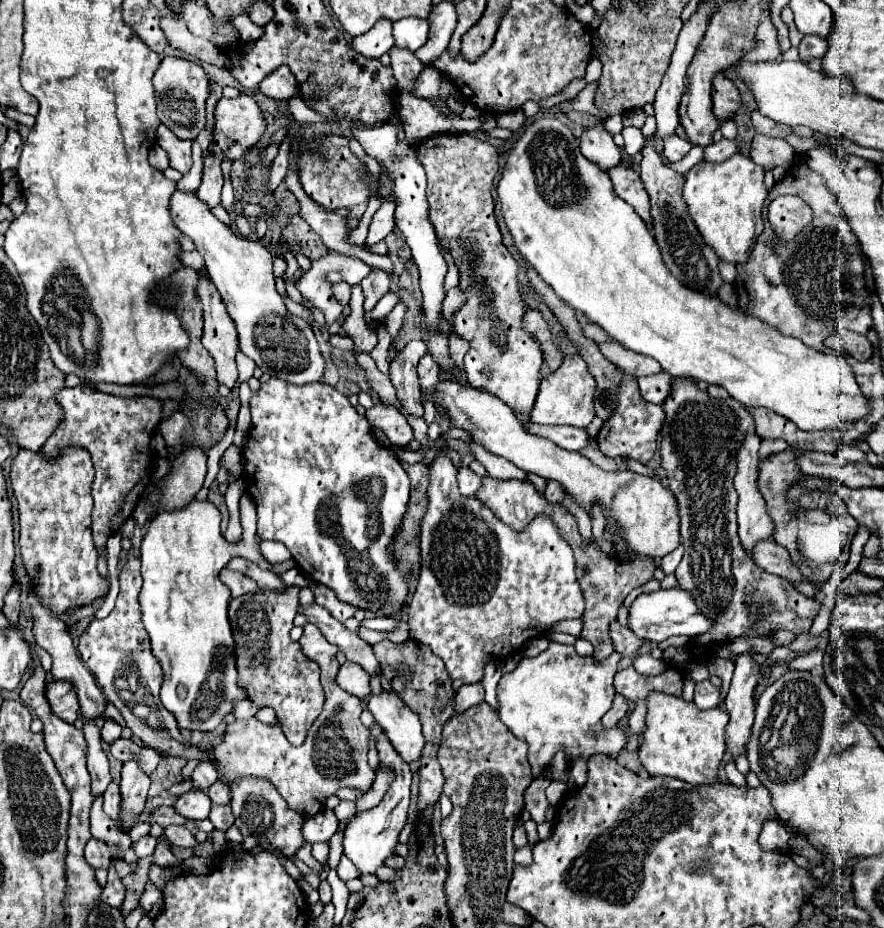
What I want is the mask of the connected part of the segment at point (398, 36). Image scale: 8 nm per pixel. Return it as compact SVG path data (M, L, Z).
M400 19L394 23L396 47L416 53L428 39L428 23L424 19Z

